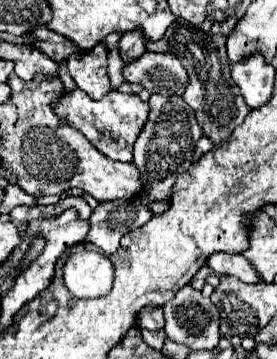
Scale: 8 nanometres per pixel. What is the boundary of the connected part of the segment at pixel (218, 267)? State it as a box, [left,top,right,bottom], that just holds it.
[206,253,260,283]

